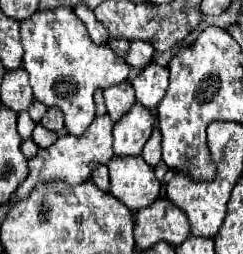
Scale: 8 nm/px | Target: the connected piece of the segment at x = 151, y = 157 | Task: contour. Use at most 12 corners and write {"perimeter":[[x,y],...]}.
{"perimeter":[[159,128],[143,148],[143,160],[149,166],[161,162]]}

